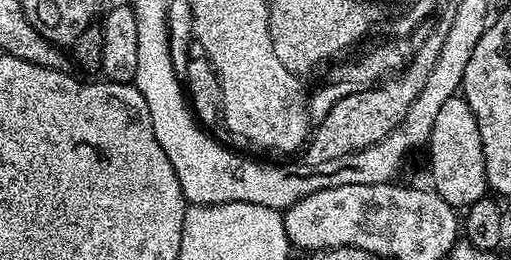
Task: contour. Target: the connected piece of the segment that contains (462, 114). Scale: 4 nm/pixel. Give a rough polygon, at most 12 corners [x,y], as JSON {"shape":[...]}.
{"shape":[[445,99],[427,144],[432,192],[457,211],[488,194],[472,108]]}

